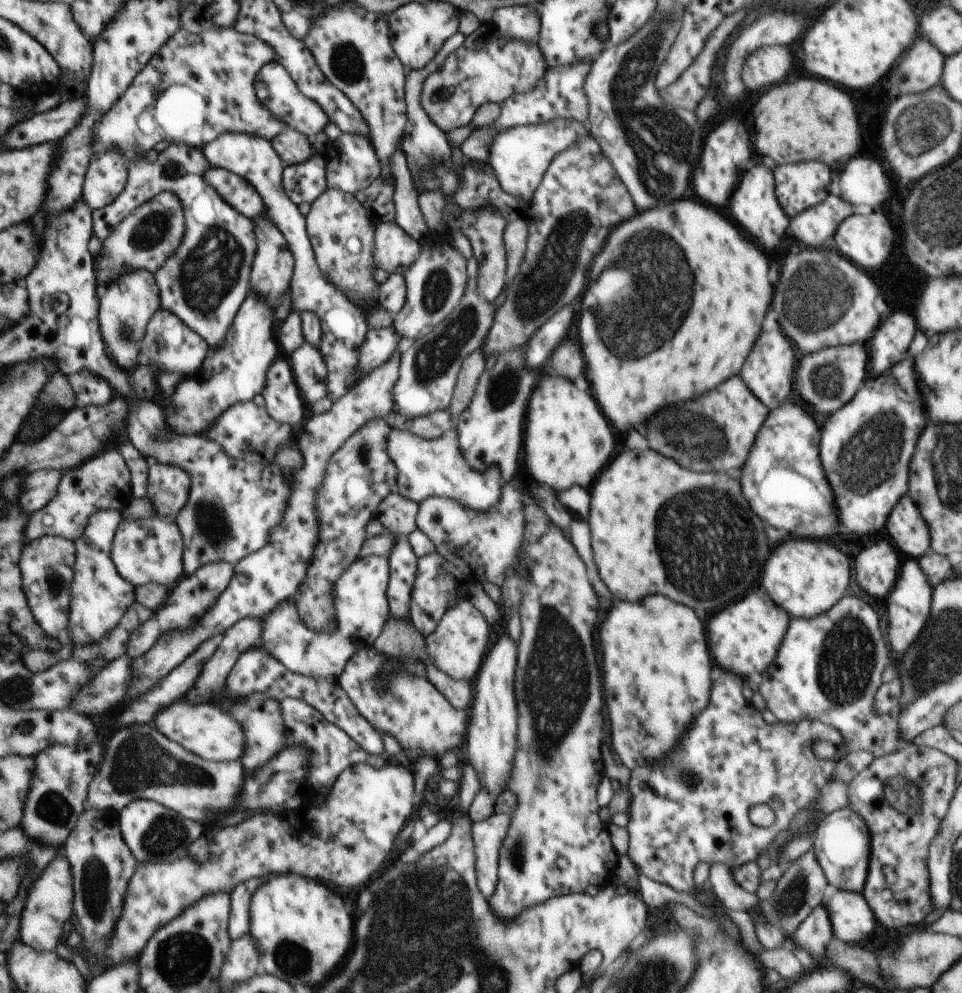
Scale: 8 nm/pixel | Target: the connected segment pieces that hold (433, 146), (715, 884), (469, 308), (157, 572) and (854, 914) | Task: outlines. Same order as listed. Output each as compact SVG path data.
M458 31L456 34L450 36L448 40L444 41L442 48L440 48L438 54L426 64L426 68L422 68L422 70L408 70L406 73L404 90L407 106L407 121L400 146L402 146L404 156L406 156L406 164L408 164L408 170L413 178L414 188L416 188L419 193L422 191L420 176L422 176L430 166L446 162L446 160L450 158L450 154L452 154L452 152L450 152L450 146L448 146L448 142L446 142L444 132L438 132L438 126L430 120L430 116L424 112L424 106L422 106L422 102L420 102L420 100L422 100L424 82L426 82L426 78L428 78L430 74L434 74L434 72L446 62L446 58L448 58L448 56L450 56L457 48L460 48L462 44L463 46L468 46L468 36L465 37Z
M714 862L711 866L708 888L718 897L720 905L732 911L756 912L756 904L761 901L756 892L746 892L738 886L726 864Z
M472 255L467 260L467 283L464 296L436 328L424 338L405 345L396 384L392 389L393 409L408 420L447 410L452 402L457 376L462 362L484 343L495 315L494 303L486 302L476 290L478 260Z
M154 514L136 520L120 519L112 543L111 558L120 576L135 587L157 582L172 588L184 577L183 552L184 540L177 523Z
M839 890L824 902L834 938L852 944L860 942L876 926L876 916L860 892Z

